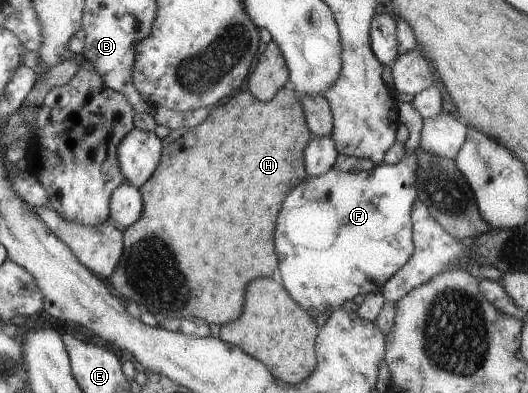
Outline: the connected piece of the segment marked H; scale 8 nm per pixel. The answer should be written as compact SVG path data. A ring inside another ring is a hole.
M281 86L271 100L259 101L249 91L238 92L225 101L225 104L217 106L199 126L195 128L179 127L171 129L169 133L162 138L163 150L159 158L159 164L151 173L151 176L138 187L142 196L141 216L128 227L125 227L123 234L123 252L119 256L117 266L113 274L106 280L107 285L117 290L123 298L139 304L144 309L144 317L153 324L159 324L164 318L169 319L190 319L201 318L207 324L217 324L221 326L226 322L235 320L241 313L243 304L243 286L253 280L255 276L271 277L275 268L277 268L277 258L273 252L273 224L277 210L283 202L283 198L291 192L299 180L306 177L304 169L303 150L310 139L310 131L305 122L305 114L299 102L299 95L289 88ZM189 134L193 136L193 144L185 144L183 136Z

